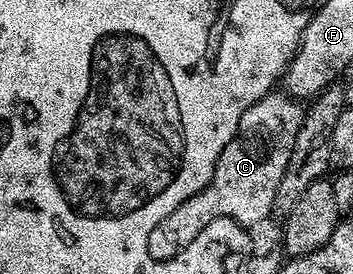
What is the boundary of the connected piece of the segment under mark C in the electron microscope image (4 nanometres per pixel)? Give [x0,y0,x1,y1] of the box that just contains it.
[162,93,304,245]

